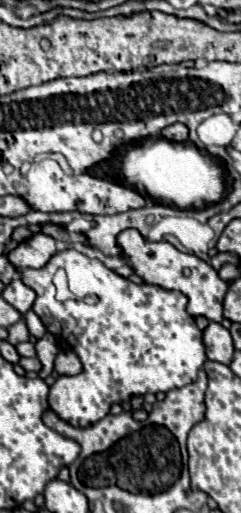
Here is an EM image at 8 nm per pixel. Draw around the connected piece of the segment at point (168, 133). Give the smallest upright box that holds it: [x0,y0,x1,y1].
[162,124,188,142]

